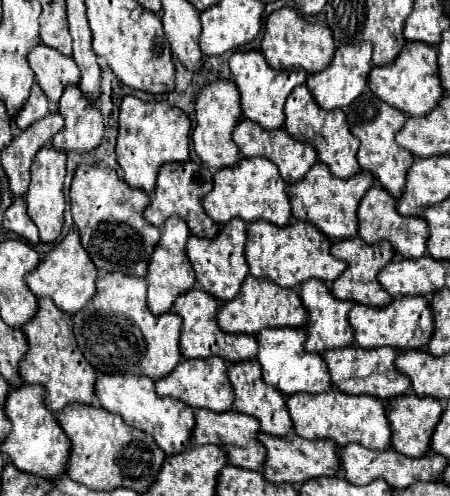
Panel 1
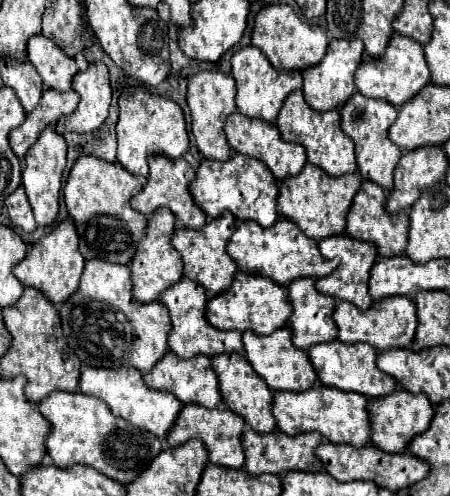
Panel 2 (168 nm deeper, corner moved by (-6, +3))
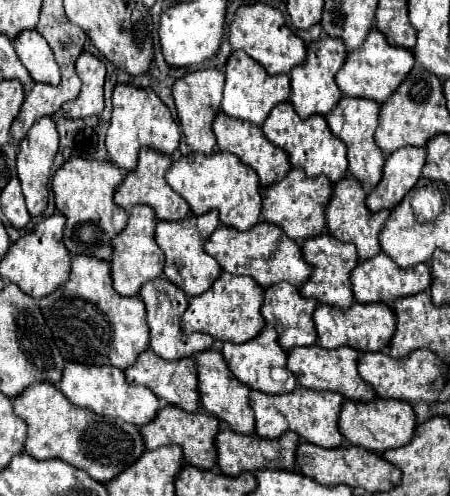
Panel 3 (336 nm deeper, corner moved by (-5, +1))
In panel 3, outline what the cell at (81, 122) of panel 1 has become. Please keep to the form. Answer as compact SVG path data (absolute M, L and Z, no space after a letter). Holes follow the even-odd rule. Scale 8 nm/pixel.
M83 51L75 61L77 75L81 79L81 93L77 99L67 101L63 107L69 107L67 115L71 119L85 119L103 111L103 83L105 83L105 65L95 55Z

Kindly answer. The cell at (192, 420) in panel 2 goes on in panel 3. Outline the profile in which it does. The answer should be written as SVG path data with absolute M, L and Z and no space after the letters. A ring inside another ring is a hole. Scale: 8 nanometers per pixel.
M163 405L157 415L147 423L139 427L139 433L145 441L145 447L157 449L163 445L179 445L183 449L183 459L185 463L193 465L193 467L205 467L205 469L215 469L215 435L219 433L219 419L215 419L213 415L207 415L205 411L195 411L195 413L187 413L187 411L179 411L179 407L171 407L171 405Z

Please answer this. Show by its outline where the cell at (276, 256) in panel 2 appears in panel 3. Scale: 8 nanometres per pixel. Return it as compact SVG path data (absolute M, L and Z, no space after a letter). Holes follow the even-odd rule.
M265 221L257 223L249 231L235 231L233 227L219 225L209 235L203 249L207 255L217 259L223 271L231 275L249 275L263 289L279 281L287 281L299 287L299 283L305 283L307 275L311 275L311 267L307 267L307 263L303 263L303 255L299 255L299 245L293 239L287 239L287 235L279 231L279 227Z

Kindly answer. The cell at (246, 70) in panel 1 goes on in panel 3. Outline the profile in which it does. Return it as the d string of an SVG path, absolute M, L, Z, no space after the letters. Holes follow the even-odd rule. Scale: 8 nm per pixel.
M233 51L225 63L225 89L223 89L221 111L227 113L229 117L261 125L277 103L287 101L289 91L291 85L287 75L267 75L267 71L263 71L263 67L255 63L249 55L245 55L243 51Z

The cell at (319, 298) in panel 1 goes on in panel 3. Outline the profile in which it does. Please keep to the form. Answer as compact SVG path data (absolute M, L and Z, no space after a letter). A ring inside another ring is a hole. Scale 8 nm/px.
M283 281L265 289L261 315L265 323L275 327L279 345L289 351L297 345L315 343L315 325L311 323L313 307L317 307L315 299L299 297L295 285Z

